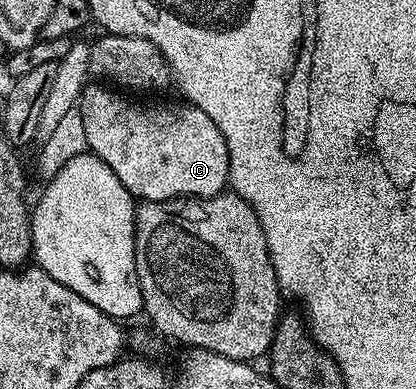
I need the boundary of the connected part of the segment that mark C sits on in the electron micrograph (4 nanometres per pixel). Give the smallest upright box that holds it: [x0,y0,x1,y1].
[76,83,230,201]

